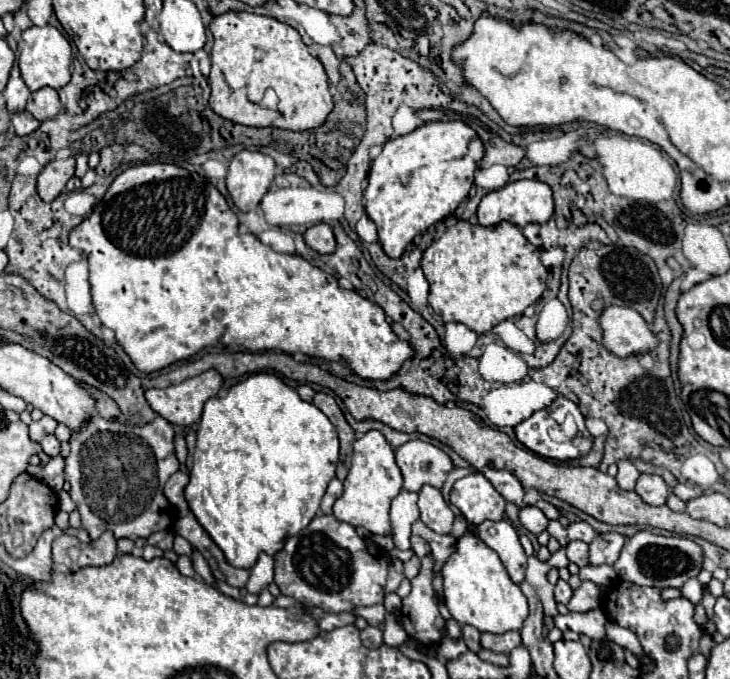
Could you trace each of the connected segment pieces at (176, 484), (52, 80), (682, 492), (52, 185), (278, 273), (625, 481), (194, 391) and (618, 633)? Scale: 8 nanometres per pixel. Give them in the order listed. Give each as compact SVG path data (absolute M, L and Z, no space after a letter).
M178 470L176 474L172 474L172 476L168 478L168 482L166 482L166 486L164 486L164 496L166 496L168 502L176 508L176 514L178 514L178 516L184 516L184 514L190 512L188 502L186 502L186 498L184 498L184 488L186 488L186 484L188 484L188 474L182 472L182 470Z
M32 26L28 30L22 32L22 40L20 40L20 58L18 58L18 66L22 72L22 78L26 82L26 86L36 92L44 86L50 86L54 90L64 88L70 82L70 64L72 64L72 46L66 40L66 36L56 30L54 26Z
M678 482L678 484L672 488L672 494L676 494L676 496L678 496L680 500L684 500L684 502L696 498L696 492L694 492L692 484L680 484L680 482Z
M70 156L66 160L52 160L48 162L42 172L38 174L38 196L44 202L52 202L56 200L66 182L74 176L74 166L76 166L76 158Z
M154 162L154 164L136 164L136 166L130 166L128 170L124 170L122 174L118 174L116 180L110 184L108 192L104 194L104 198L94 206L92 214L70 230L70 246L86 252L86 256L88 256L94 312L98 314L102 326L114 330L118 344L124 348L124 352L130 356L130 360L134 362L134 366L140 372L144 372L144 374L158 372L178 360L186 360L194 354L198 354L198 350L202 350L206 346L214 346L218 342L226 347L238 346L250 352L262 352L276 348L286 354L302 352L302 354L318 356L324 360L334 360L334 362L342 360L348 366L352 366L352 370L358 376L368 378L368 380L388 380L390 374L396 374L402 368L404 360L412 358L412 354L414 354L412 346L408 342L402 342L396 338L396 334L390 330L390 324L386 322L384 310L378 304L362 298L354 290L342 290L338 286L338 280L332 274L312 266L302 256L274 252L270 246L262 244L254 234L252 236L240 234L236 230L236 220L238 218L230 210L226 198L206 178L202 178L196 172L188 172L180 166L174 166L174 164Z
M620 460L618 462L618 474L616 474L616 482L622 490L634 490L636 486L636 478L640 476L640 472L636 470L636 466L630 460Z
M206 370L176 386L162 390L146 390L146 400L152 410L164 416L170 424L190 426L200 420L202 406L208 398L216 396L224 380L218 370Z
M608 620L608 622L606 622L606 634L608 634L608 638L610 638L612 642L616 642L616 644L620 644L620 646L628 648L628 650L630 650L630 652L634 652L638 658L644 654L642 646L640 646L640 640L636 638L636 634L634 634L632 630L622 628L620 624L616 624L616 622Z

